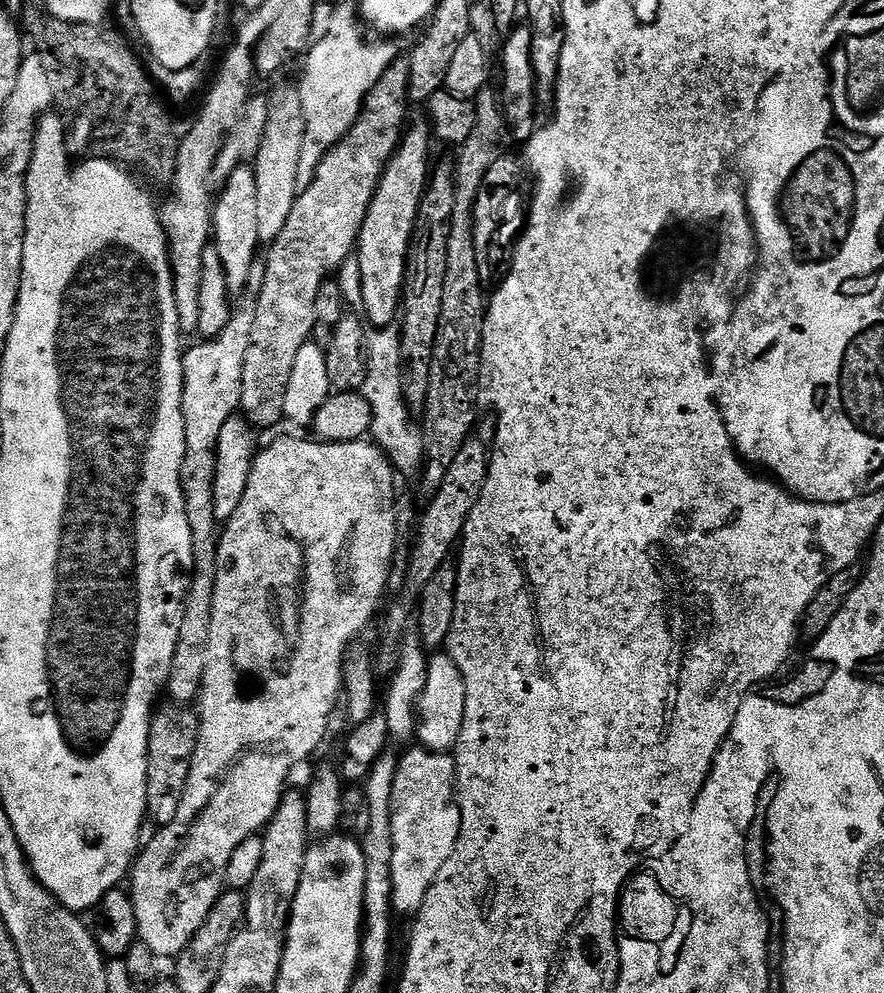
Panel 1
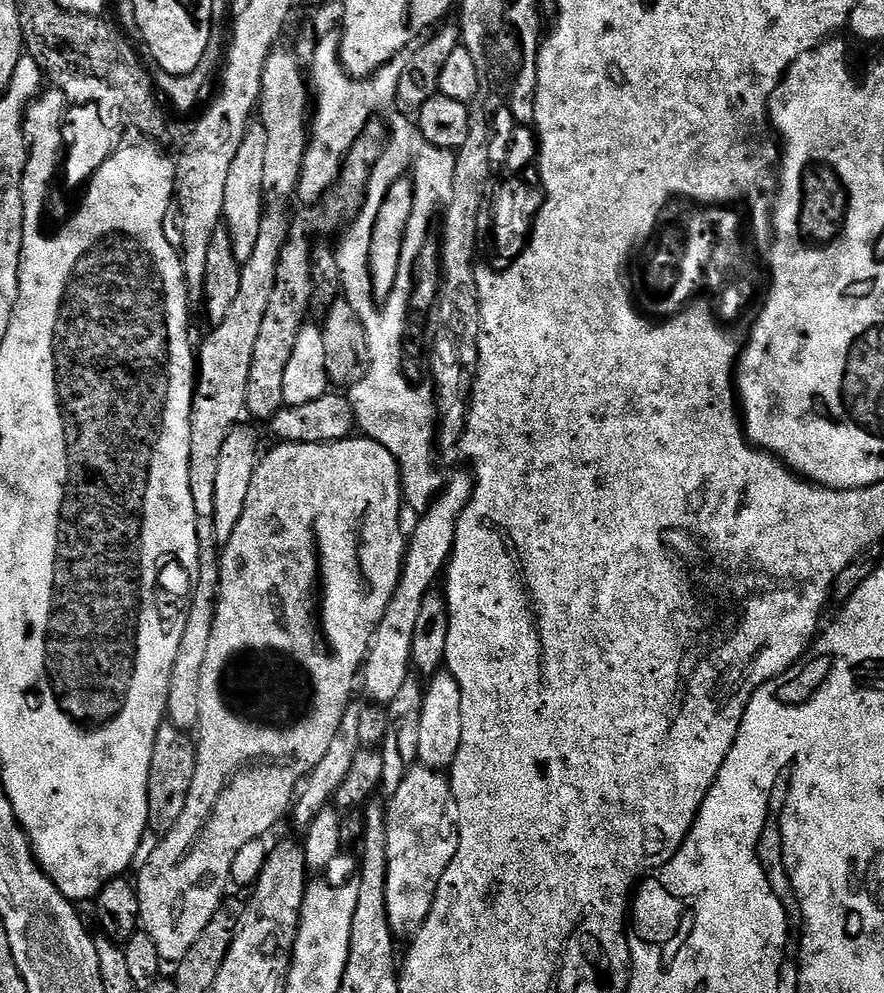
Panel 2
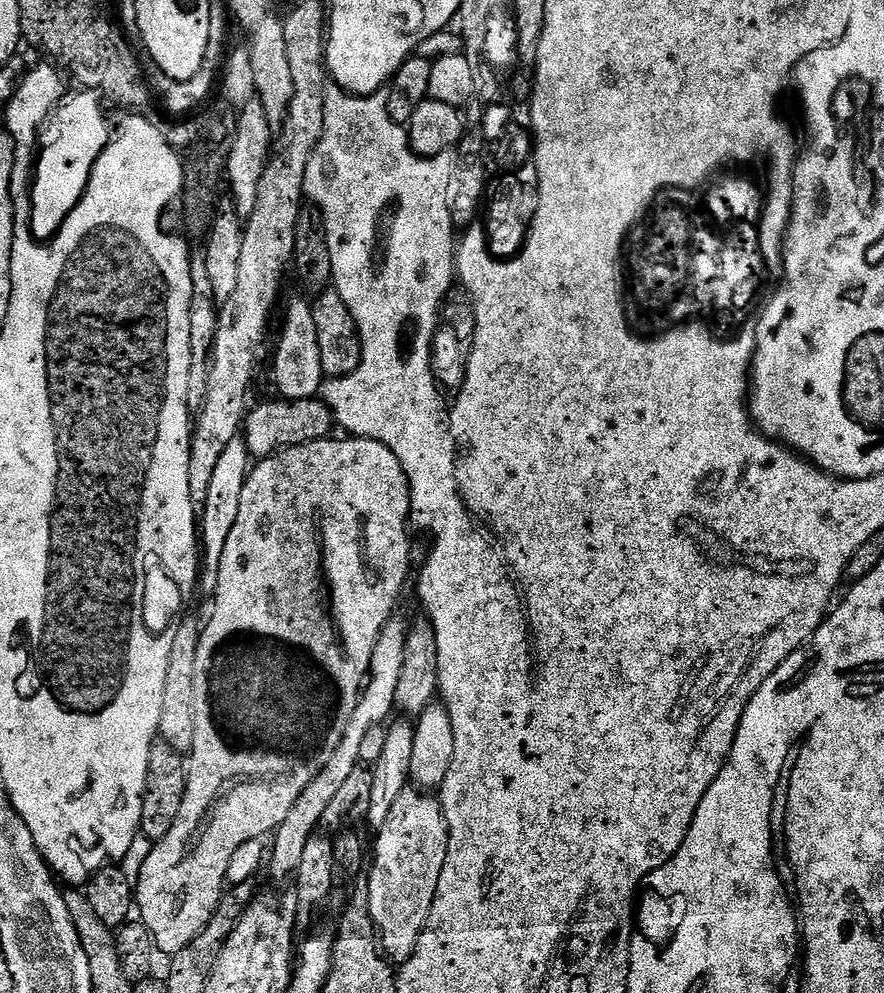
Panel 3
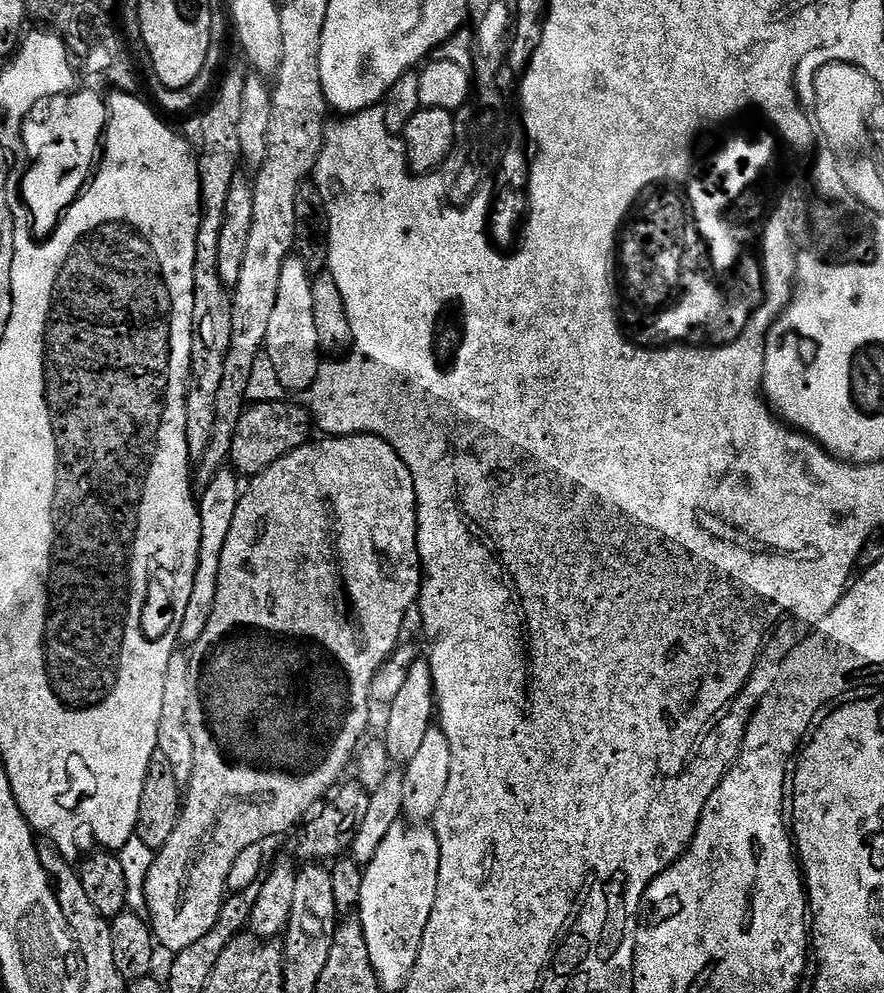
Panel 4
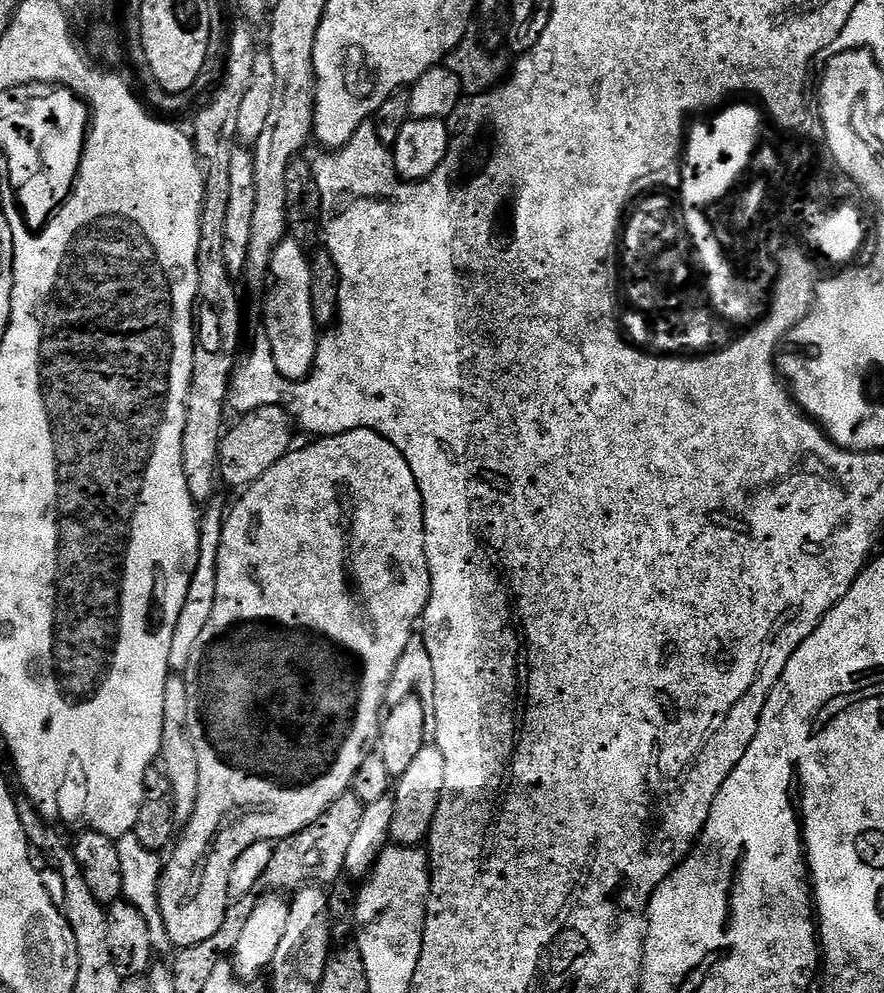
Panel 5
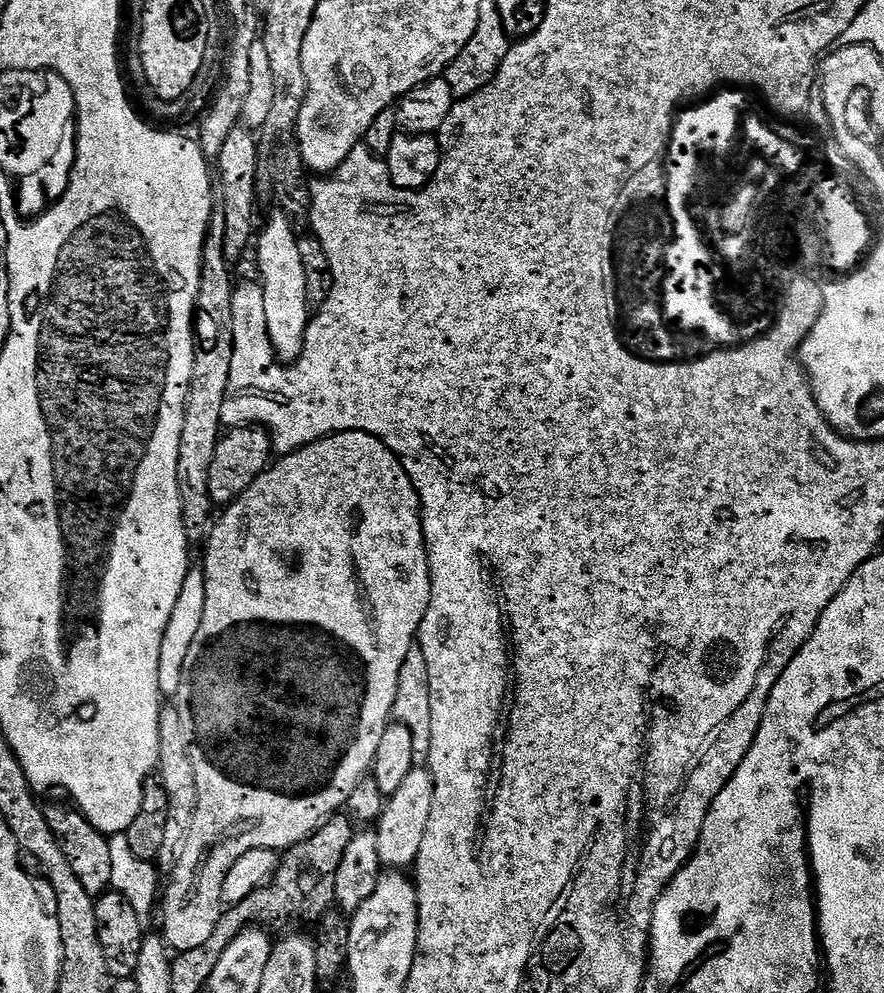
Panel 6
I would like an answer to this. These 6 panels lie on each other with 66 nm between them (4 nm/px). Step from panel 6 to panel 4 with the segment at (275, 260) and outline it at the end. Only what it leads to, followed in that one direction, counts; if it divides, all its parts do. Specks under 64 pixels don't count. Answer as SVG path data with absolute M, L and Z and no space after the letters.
M299 255L289 256L282 266L282 278L278 282L278 302L270 317L264 343L266 355L274 362L274 374L285 393L307 393L318 378L322 353L318 342L318 329L314 327L313 277Z

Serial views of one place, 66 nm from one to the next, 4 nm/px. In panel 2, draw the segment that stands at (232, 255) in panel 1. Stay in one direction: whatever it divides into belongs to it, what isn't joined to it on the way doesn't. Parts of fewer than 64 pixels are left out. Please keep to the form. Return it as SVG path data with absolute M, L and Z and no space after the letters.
M256 122L249 127L238 154L230 165L226 179L225 208L222 219L223 227L230 234L237 260L243 262L250 258L254 245L258 242L258 230L262 228L262 218L266 211L266 193L264 191L264 167L266 166L266 130L264 125Z

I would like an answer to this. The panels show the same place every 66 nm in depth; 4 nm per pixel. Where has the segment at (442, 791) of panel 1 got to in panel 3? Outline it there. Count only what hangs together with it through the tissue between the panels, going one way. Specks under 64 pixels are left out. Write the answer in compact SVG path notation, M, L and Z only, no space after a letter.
M410 786L398 796L398 802L394 802L389 817L375 835L374 868L369 869L366 878L371 916L375 920L377 935L380 937L385 955L395 963L403 964L413 956L417 948L418 938L425 928L437 894L438 880L448 853L448 824L444 820L444 810L440 806L439 799L435 795L425 794Z

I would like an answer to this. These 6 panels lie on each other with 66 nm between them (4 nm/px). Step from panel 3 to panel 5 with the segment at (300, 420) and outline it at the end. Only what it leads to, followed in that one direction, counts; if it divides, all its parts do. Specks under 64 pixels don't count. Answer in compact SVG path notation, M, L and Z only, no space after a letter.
M279 404L264 406L253 412L243 413L236 425L229 427L220 438L220 462L218 476L232 488L249 488L270 466L274 466L287 452L293 451L292 428L294 421Z

